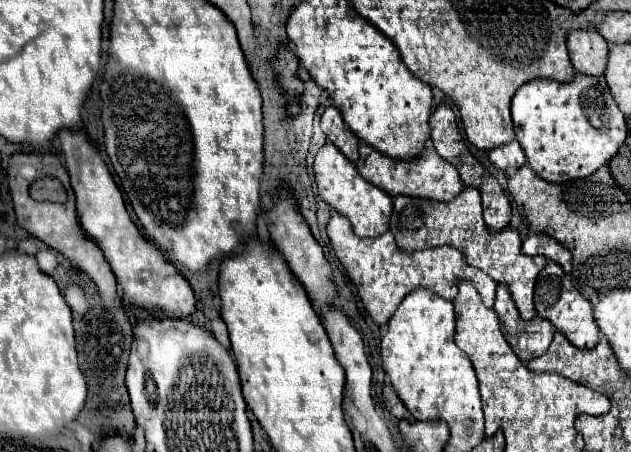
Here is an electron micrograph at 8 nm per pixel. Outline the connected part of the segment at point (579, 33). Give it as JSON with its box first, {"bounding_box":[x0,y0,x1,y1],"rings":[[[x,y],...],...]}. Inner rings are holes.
{"bounding_box":[567,30,609,76],"rings":[[[573,30],[567,36],[567,48],[575,72],[585,76],[603,76],[609,44],[597,30]]]}

